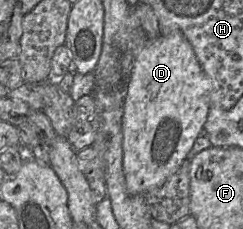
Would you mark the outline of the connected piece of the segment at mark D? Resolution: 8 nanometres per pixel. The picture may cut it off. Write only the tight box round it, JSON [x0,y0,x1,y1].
[123,31,210,195]

